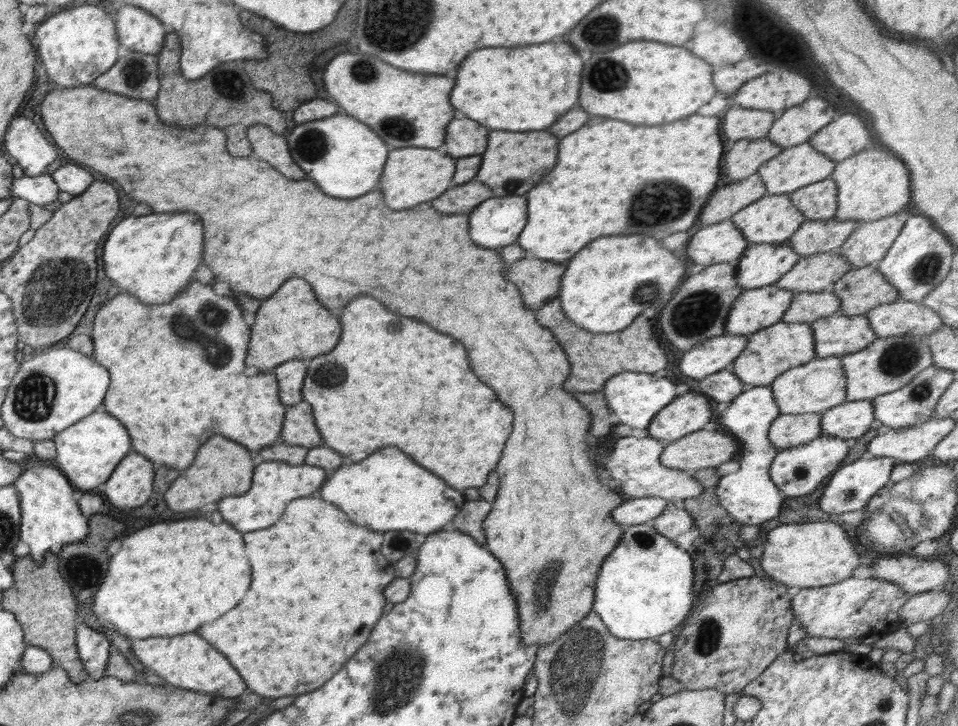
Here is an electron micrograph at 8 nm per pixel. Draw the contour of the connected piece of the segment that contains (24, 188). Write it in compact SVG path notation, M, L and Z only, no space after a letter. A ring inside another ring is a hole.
M42 174L40 176L22 176L14 183L14 197L24 198L34 204L44 206L52 204L58 200L60 187L54 182L51 175Z

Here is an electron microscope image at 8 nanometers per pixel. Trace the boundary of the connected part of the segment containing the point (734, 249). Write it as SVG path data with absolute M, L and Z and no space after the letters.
M726 219L697 231L689 240L683 256L704 268L716 263L736 263L749 244L732 219Z

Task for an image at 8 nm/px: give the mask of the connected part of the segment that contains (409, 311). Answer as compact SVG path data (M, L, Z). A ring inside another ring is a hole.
M84 85L82 88L60 88L60 90L52 90L44 102L40 104L40 112L42 112L42 126L47 134L54 140L70 158L74 158L76 162L94 168L100 174L106 174L108 178L114 178L120 188L132 196L138 202L146 202L152 206L154 212L196 212L200 214L202 222L204 222L204 264L212 268L214 276L222 282L228 282L234 294L246 293L254 298L268 298L272 296L286 280L298 276L304 278L312 284L318 302L324 308L342 308L346 306L350 300L354 300L360 294L368 294L374 296L376 300L380 300L382 304L386 304L392 312L398 312L402 316L412 316L412 318L420 318L422 322L428 322L434 330L444 332L454 336L456 340L460 340L468 352L468 356L472 358L470 366L474 368L474 374L488 386L492 386L498 394L498 400L502 400L502 404L506 404L508 408L512 408L514 412L514 428L508 436L508 442L502 450L502 458L498 460L496 466L496 474L500 478L499 492L493 502L493 508L490 510L488 516L483 523L484 533L487 541L485 544L487 550L490 550L499 562L504 564L506 572L508 572L508 582L514 590L514 594L518 596L518 614L520 614L520 630L522 630L522 642L526 644L538 644L546 646L556 639L558 639L564 632L573 628L580 620L590 611L592 611L595 584L598 578L598 572L604 563L604 560L614 551L616 544L622 540L624 530L622 526L618 525L611 516L611 513L619 508L628 498L623 496L618 490L610 489L608 485L598 479L596 475L597 464L590 462L593 457L593 445L590 444L590 439L587 436L592 424L592 415L580 406L580 402L574 398L574 395L566 392L562 384L566 382L566 378L570 376L570 362L564 354L564 350L560 348L560 344L554 340L554 334L548 328L542 328L534 314L537 310L528 310L522 304L522 296L518 292L518 288L510 282L504 280L504 272L506 272L506 264L504 260L490 248L482 248L476 246L470 238L468 238L468 214L456 214L456 216L448 216L442 212L436 212L432 208L432 204L418 204L414 208L408 210L390 210L384 204L382 192L374 190L368 192L360 198L352 198L352 200L334 200L332 196L326 196L314 182L310 179L304 178L302 180L294 180L282 176L272 165L265 160L259 159L256 156L238 157L230 156L227 150L227 142L225 132L222 129L216 128L208 124L198 124L192 126L192 130L182 130L182 128L174 128L174 126L166 126L158 120L157 110L151 101L148 100L130 100L130 97L119 95L115 92L102 90L94 87L94 85Z

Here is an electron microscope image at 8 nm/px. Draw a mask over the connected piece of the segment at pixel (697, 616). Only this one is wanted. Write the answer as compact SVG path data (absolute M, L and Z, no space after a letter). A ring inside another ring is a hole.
M758 575L716 585L683 622L683 632L673 640L672 676L688 690L716 689L725 695L739 693L762 674L774 659L788 650L787 637L795 621L788 586Z

